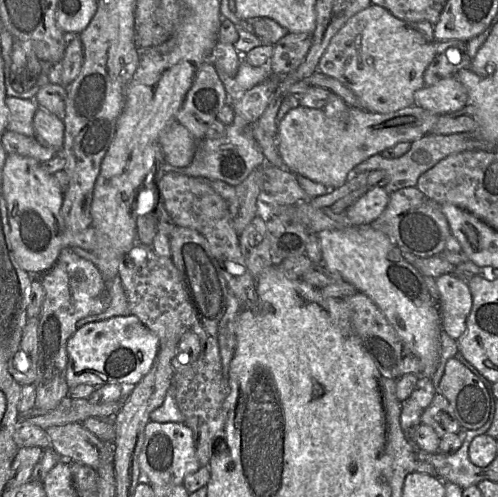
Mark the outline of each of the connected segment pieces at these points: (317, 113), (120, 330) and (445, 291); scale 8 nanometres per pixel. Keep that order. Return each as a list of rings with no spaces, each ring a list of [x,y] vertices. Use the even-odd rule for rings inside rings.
[[[297,106],[278,125],[277,147],[286,168],[329,189],[343,186],[355,168],[370,157],[400,142],[414,142],[432,134],[438,117],[419,106],[388,113],[349,107],[339,118],[329,118],[323,109]]]
[[[136,315],[114,316],[81,326],[67,342],[66,382],[72,388],[80,384],[101,387],[112,383],[131,388],[152,369],[160,349],[158,336]]]
[[[452,274],[436,279],[440,295],[442,330],[455,341],[466,331],[466,321],[472,308],[472,294],[467,282]]]

